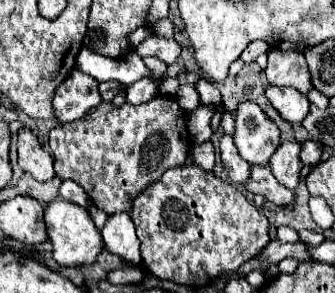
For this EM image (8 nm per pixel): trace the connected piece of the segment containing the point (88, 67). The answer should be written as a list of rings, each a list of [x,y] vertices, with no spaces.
[[[81,49],[77,55],[77,69],[91,75],[97,81],[119,81],[123,85],[131,85],[143,77],[157,81],[155,75],[143,65],[141,57],[135,51],[129,51],[129,55],[117,61],[97,55],[89,49]]]

